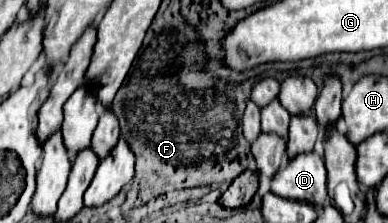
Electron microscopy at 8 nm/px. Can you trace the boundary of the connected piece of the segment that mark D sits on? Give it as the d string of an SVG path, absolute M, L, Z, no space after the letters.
M302 153L294 157L272 179L272 193L292 201L304 201L322 207L328 199L326 169L318 153Z

